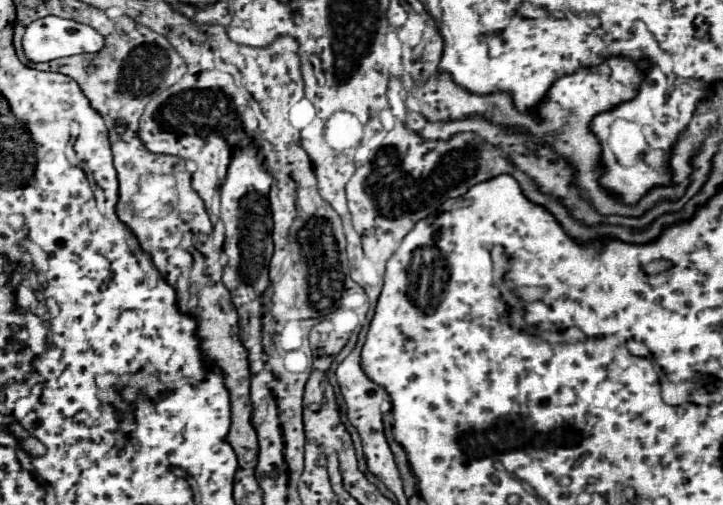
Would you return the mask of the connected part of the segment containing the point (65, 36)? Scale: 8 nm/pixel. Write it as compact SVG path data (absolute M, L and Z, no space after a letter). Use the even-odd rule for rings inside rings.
M47 15L43 19L37 19L37 21L29 23L27 31L23 35L25 57L33 63L53 61L53 59L67 57L67 55L77 55L77 53L97 53L103 45L105 45L105 37L101 37L101 33L97 33L93 27L71 21L71 19L55 17L55 15Z

